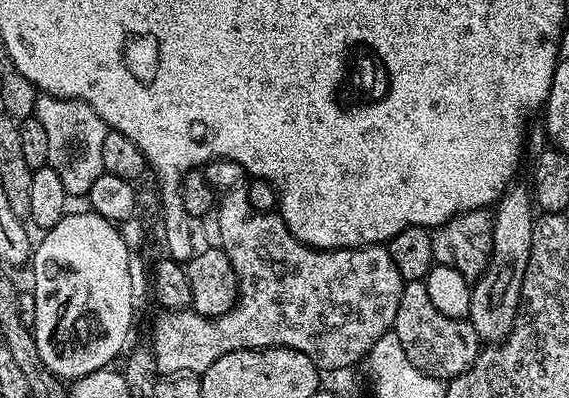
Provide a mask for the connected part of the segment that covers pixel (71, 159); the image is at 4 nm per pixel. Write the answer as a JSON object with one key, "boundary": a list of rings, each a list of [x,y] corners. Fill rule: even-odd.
{"boundary":[[[47,93],[36,96],[33,116],[39,120],[41,127],[45,127],[45,135],[49,138],[47,164],[57,171],[57,175],[61,175],[68,198],[82,198],[104,173],[101,146],[105,144],[105,135],[109,131],[106,123],[93,107],[89,107],[89,103],[68,97],[50,97]]]}

